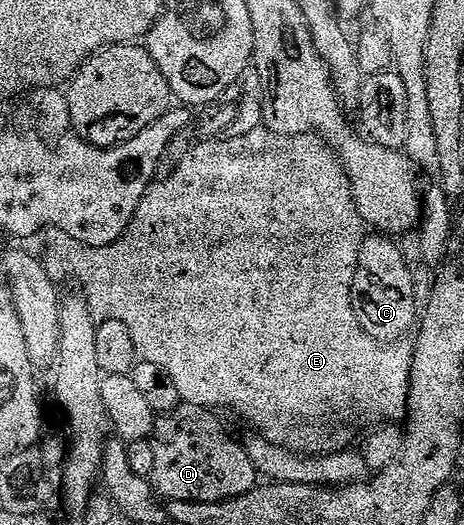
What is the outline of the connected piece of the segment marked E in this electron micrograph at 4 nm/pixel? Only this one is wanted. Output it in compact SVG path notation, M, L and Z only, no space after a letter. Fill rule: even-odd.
M265 126L254 129L254 133L250 133L246 137L238 137L237 139L225 139L221 137L200 141L197 144L197 147L173 169L172 176L169 179L162 180L163 178L161 178L149 190L148 194L142 197L142 201L138 205L138 209L134 213L134 217L130 221L126 233L118 241L114 241L105 247L87 247L71 239L70 233L55 229L49 230L46 235L48 240L44 243L44 251L42 250L46 273L58 285L64 285L67 279L73 279L74 282L80 283L81 288L79 287L79 290L84 298L88 300L88 307L97 320L122 321L126 325L126 329L130 329L130 337L134 337L134 349L137 356L143 361L150 361L154 365L161 367L161 369L166 369L166 373L170 373L170 378L178 385L178 393L184 403L193 403L199 407L207 407L209 409L221 409L220 407L225 407L228 411L237 411L246 422L253 423L256 426L253 428L255 428L258 434L274 445L282 445L286 449L297 451L300 455L333 455L336 451L349 450L355 444L352 442L356 438L359 440L369 429L375 429L381 425L403 424L408 417L408 398L411 396L412 389L412 354L414 347L408 341L397 341L393 344L379 343L377 339L370 337L370 333L366 333L366 329L362 329L362 325L358 321L356 310L352 304L352 286L354 285L354 273L358 269L360 250L366 238L366 224L358 213L356 202L354 201L354 193L350 189L350 181L346 177L344 167L340 164L340 158L337 157L336 152L319 137L298 135L291 139L283 139L281 135L275 135L273 131L268 130Z

